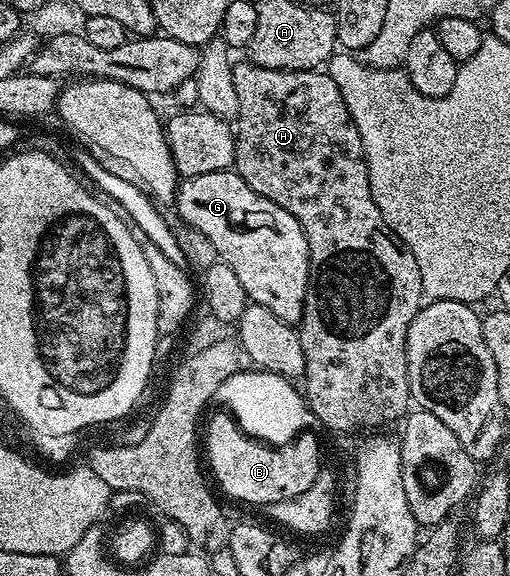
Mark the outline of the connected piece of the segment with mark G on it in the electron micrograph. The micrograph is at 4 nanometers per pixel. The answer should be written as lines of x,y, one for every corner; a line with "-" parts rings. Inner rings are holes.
229,168
183,179
176,187
174,210
185,227
206,236
214,244
217,259
234,268
234,276
238,276
252,302
262,304
262,308
270,308
278,320
299,323
304,315
304,297
308,287
308,241
298,220
294,220
286,208
278,208
278,204
274,204
274,200
266,200
266,196
258,196
258,192
254,192
254,188
250,188
235,169

